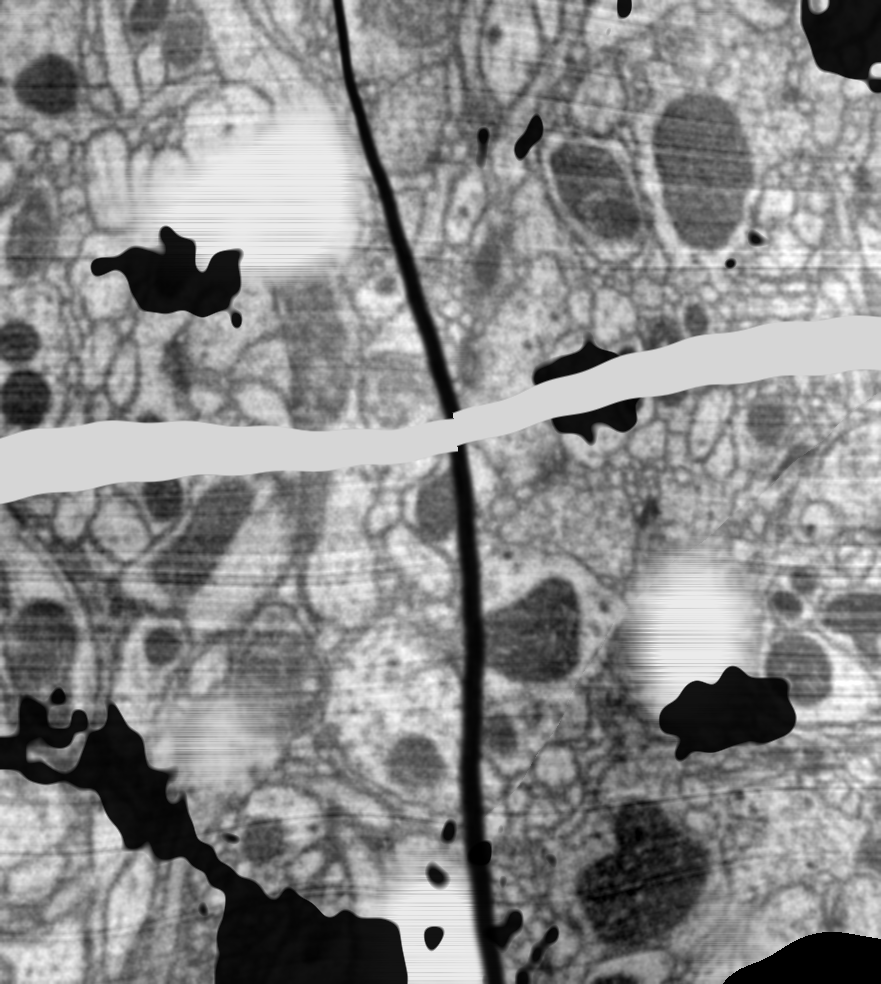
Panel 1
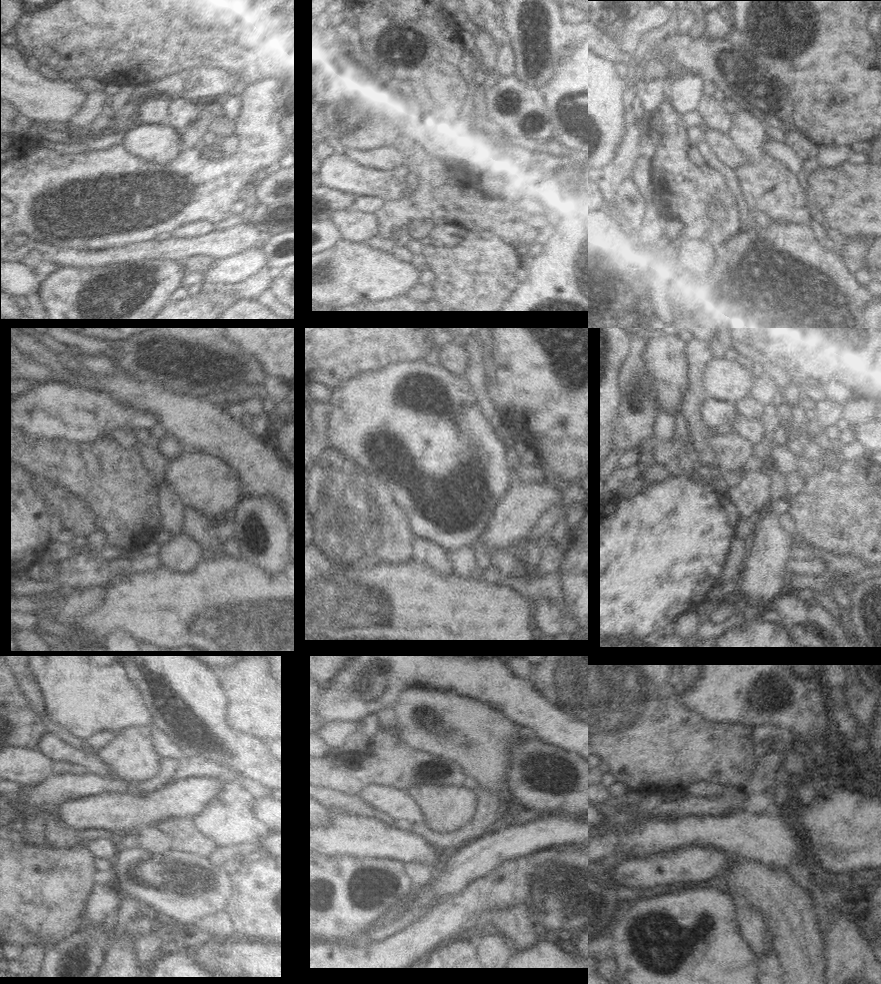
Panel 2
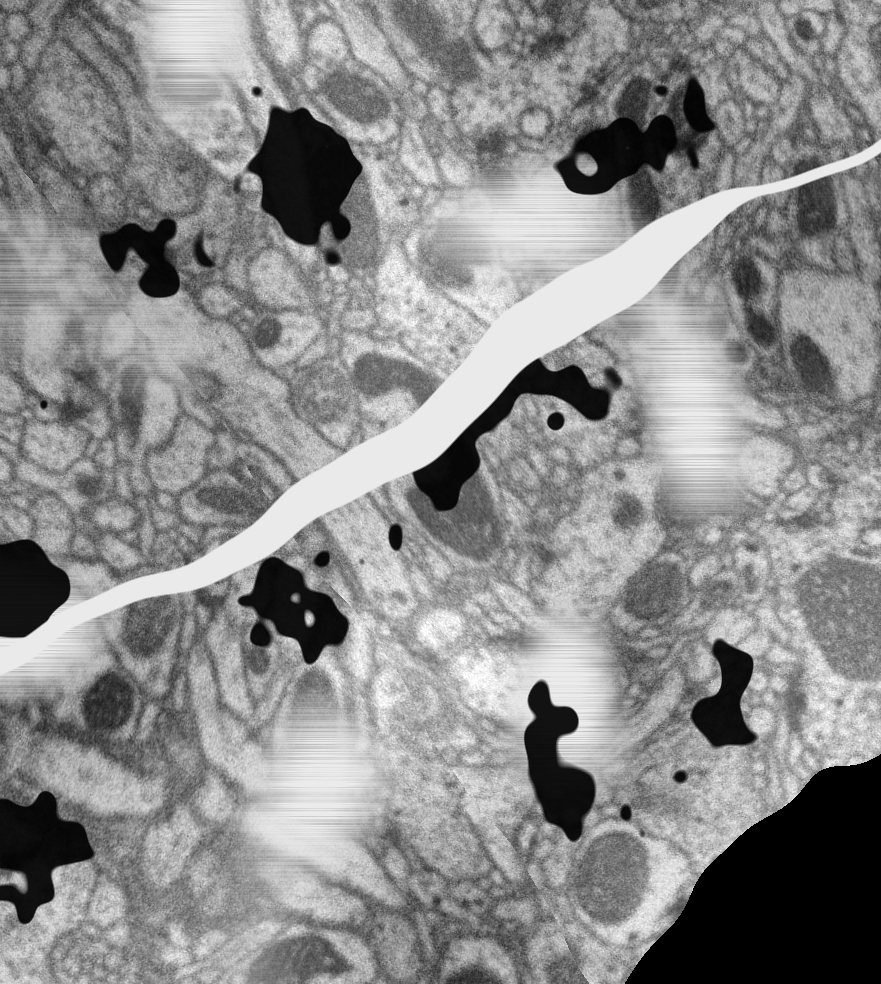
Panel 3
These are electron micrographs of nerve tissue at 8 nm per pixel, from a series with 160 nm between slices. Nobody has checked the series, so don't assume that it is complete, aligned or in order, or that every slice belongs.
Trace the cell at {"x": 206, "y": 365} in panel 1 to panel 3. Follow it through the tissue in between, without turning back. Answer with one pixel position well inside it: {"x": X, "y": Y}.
{"x": 182, "y": 461}

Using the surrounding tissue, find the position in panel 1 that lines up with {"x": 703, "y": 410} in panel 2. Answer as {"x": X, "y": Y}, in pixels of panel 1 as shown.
{"x": 497, "y": 776}

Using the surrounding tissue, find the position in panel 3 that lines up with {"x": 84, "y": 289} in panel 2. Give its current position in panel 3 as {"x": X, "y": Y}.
{"x": 350, "y": 76}

